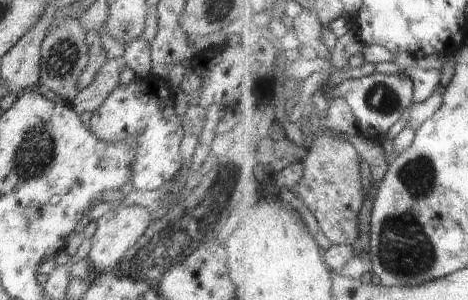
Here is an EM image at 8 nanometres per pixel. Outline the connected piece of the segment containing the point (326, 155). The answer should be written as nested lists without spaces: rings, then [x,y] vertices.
[[[332,130],[317,136],[308,156],[301,159],[303,178],[295,187],[295,195],[311,210],[334,245],[354,246],[359,239],[359,211],[367,197],[362,181],[363,159],[355,145]]]

